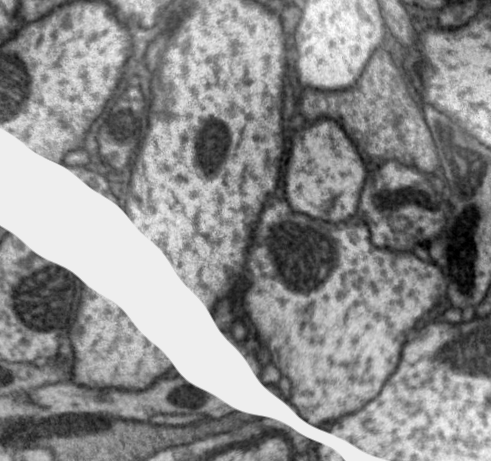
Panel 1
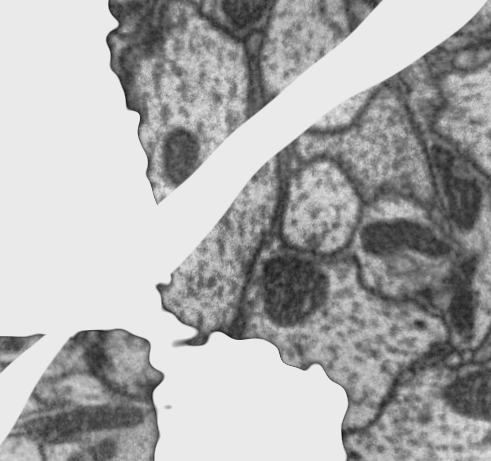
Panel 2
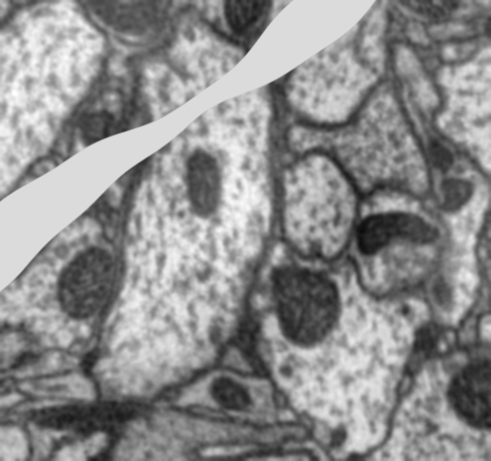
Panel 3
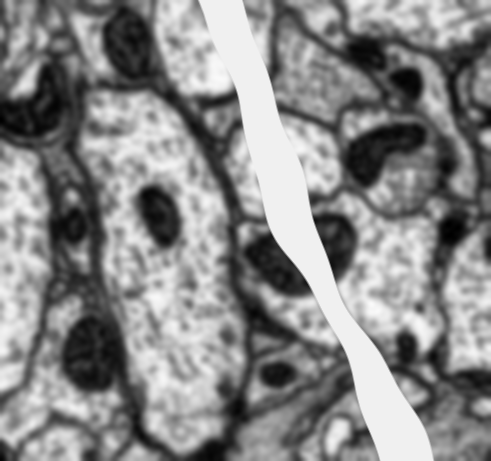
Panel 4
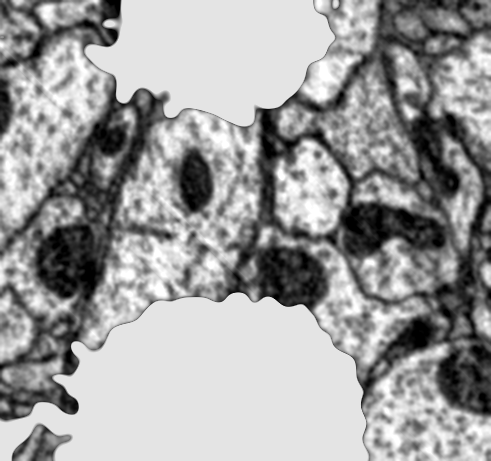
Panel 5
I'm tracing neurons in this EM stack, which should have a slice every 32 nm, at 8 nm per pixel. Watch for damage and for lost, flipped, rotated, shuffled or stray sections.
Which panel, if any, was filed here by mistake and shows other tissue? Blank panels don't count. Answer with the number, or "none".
none

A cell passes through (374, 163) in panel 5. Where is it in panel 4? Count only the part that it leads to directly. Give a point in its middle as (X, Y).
(313, 81)

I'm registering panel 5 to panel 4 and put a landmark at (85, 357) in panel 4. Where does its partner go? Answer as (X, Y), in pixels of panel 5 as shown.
(61, 261)

